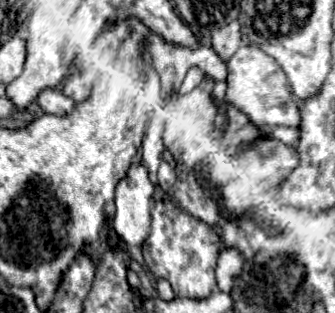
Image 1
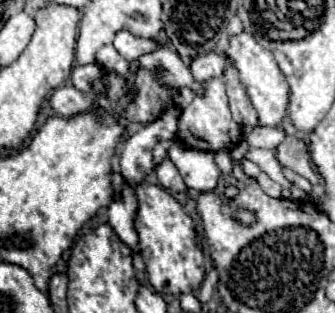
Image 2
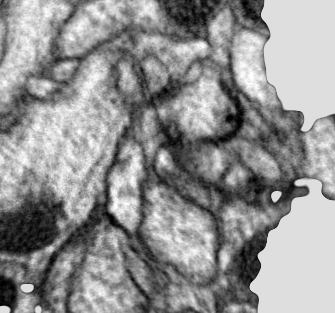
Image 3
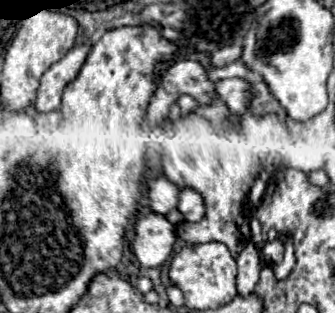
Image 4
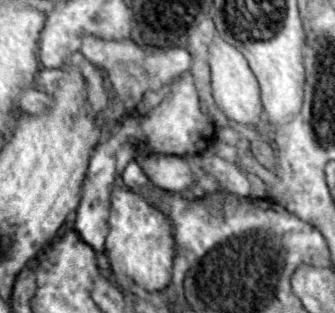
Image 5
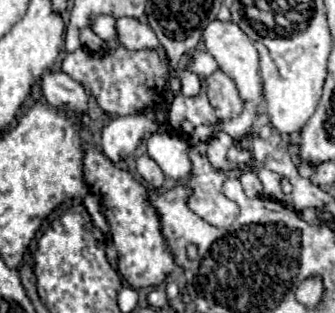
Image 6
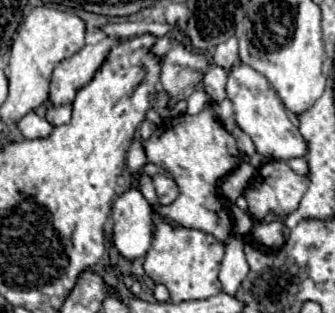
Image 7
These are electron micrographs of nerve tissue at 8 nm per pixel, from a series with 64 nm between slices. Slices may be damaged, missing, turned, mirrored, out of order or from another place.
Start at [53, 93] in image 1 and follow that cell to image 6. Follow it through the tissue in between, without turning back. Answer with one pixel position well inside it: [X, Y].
[59, 90]

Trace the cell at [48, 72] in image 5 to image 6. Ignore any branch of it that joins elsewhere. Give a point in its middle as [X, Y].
[125, 83]

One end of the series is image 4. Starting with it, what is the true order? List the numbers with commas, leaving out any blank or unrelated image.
4, 7, 1, 3, 5, 2, 6

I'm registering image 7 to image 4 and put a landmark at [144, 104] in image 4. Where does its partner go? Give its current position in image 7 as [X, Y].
[154, 103]

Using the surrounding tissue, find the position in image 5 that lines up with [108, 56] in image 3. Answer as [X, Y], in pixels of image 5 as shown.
[80, 67]

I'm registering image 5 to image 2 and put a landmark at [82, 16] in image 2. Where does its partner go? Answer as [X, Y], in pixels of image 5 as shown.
[44, 21]

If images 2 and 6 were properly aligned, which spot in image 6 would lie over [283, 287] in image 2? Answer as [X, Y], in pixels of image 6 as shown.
[253, 284]

